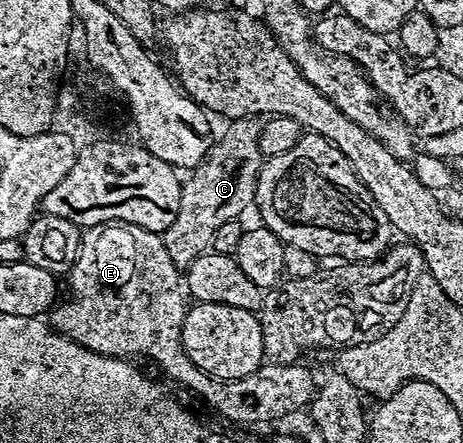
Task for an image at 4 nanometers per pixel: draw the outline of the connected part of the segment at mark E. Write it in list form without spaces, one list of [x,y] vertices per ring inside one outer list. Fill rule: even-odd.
[[[103,220],[100,224],[89,225],[82,232],[78,257],[70,267],[68,279],[70,297],[66,301],[63,299],[55,303],[48,316],[48,323],[54,331],[78,341],[80,346],[99,352],[102,356],[143,356],[144,359],[151,360],[168,379],[183,384],[190,392],[195,392],[216,415],[223,416],[230,424],[266,424],[269,420],[278,420],[297,408],[305,409],[316,391],[316,380],[310,377],[309,370],[302,362],[266,362],[252,374],[244,374],[244,378],[218,380],[201,372],[190,361],[188,354],[182,349],[182,322],[186,317],[187,305],[182,304],[182,296],[178,293],[180,270],[172,262],[159,233],[149,232],[123,220]]]

